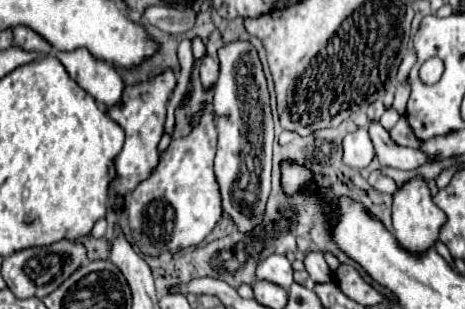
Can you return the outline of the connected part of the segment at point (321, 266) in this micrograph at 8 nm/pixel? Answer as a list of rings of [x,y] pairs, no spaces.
[[[307,252],[303,264],[305,264],[305,270],[309,272],[309,276],[315,282],[329,282],[329,280],[333,280],[331,278],[331,270],[329,270],[329,266],[327,266],[327,262],[325,262],[321,252]]]

